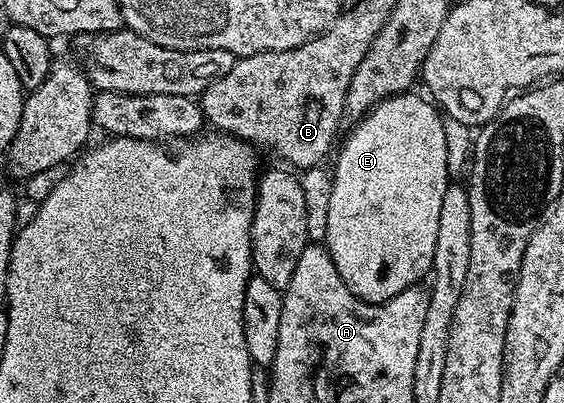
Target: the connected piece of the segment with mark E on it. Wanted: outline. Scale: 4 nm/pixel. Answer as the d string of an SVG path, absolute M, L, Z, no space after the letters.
M414 91L398 93L394 97L389 97L387 101L381 101L375 109L361 118L355 124L358 126L351 131L350 138L346 142L344 142L345 140L341 142L341 145L343 144L342 150L340 150L341 145L337 150L337 153L339 152L338 162L335 163L334 169L332 168L333 181L331 183L331 198L328 202L327 231L324 244L330 253L336 271L340 271L340 279L344 279L344 287L348 287L348 291L361 301L367 301L373 305L379 305L400 295L400 291L419 284L423 280L421 277L425 278L431 272L432 255L436 251L436 223L440 223L440 202L444 199L446 186L452 181L448 167L448 152L445 146L443 114L425 96L422 96L423 98L417 97L416 94L417 92Z

